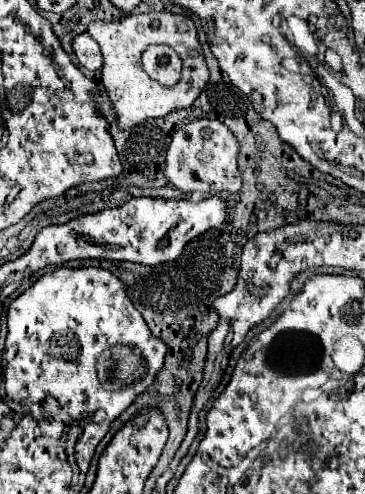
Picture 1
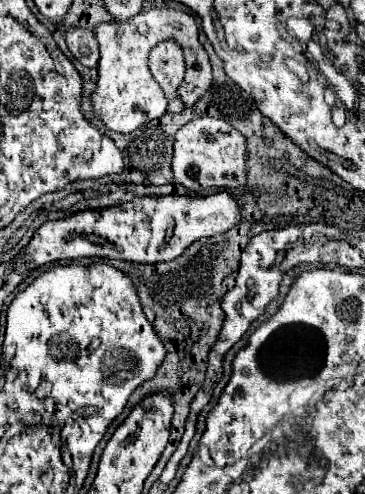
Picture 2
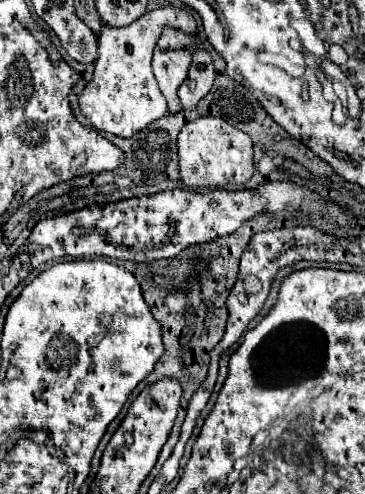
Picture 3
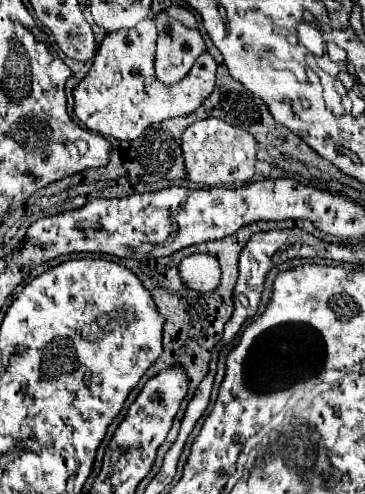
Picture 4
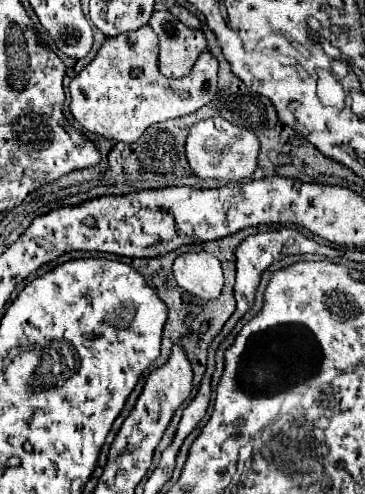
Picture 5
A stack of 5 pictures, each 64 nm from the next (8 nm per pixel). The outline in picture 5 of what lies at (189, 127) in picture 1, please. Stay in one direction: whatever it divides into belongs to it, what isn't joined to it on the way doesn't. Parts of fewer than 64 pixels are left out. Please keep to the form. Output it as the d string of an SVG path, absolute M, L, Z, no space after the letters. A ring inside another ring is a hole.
M208 118L194 124L186 138L186 158L192 168L192 174L202 180L230 180L244 182L256 170L258 140L252 132L230 124L224 118Z

